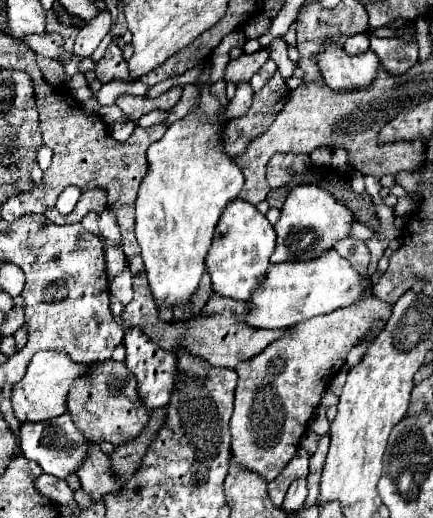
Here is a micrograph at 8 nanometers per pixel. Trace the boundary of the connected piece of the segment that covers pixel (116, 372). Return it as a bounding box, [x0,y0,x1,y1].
[68,360,150,446]

